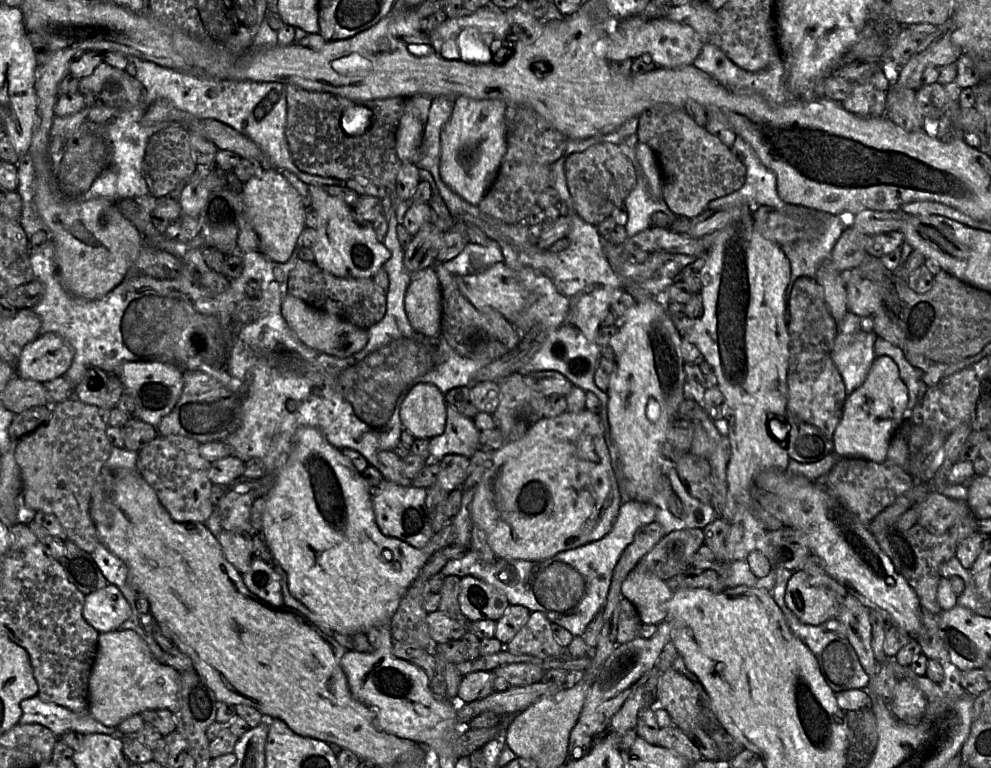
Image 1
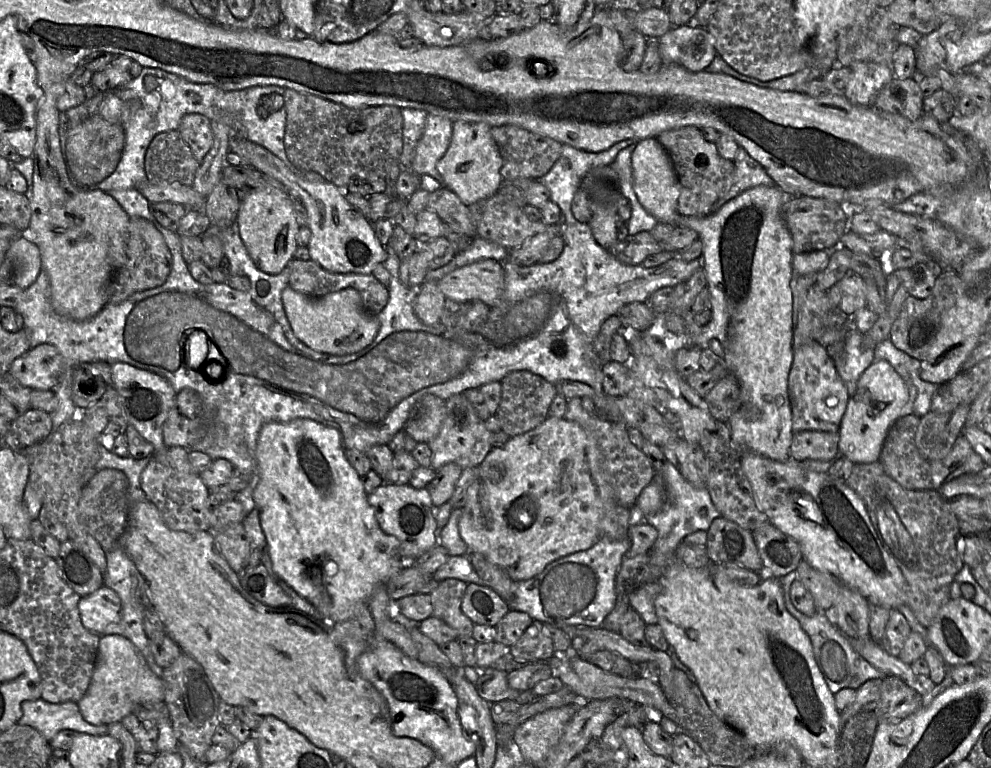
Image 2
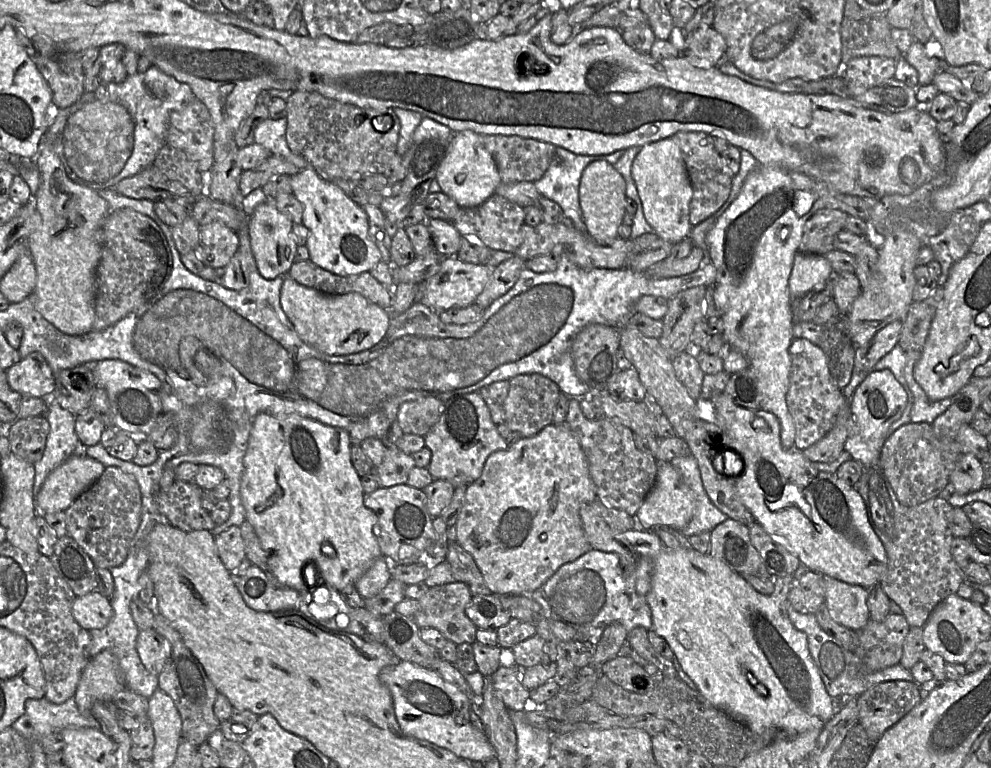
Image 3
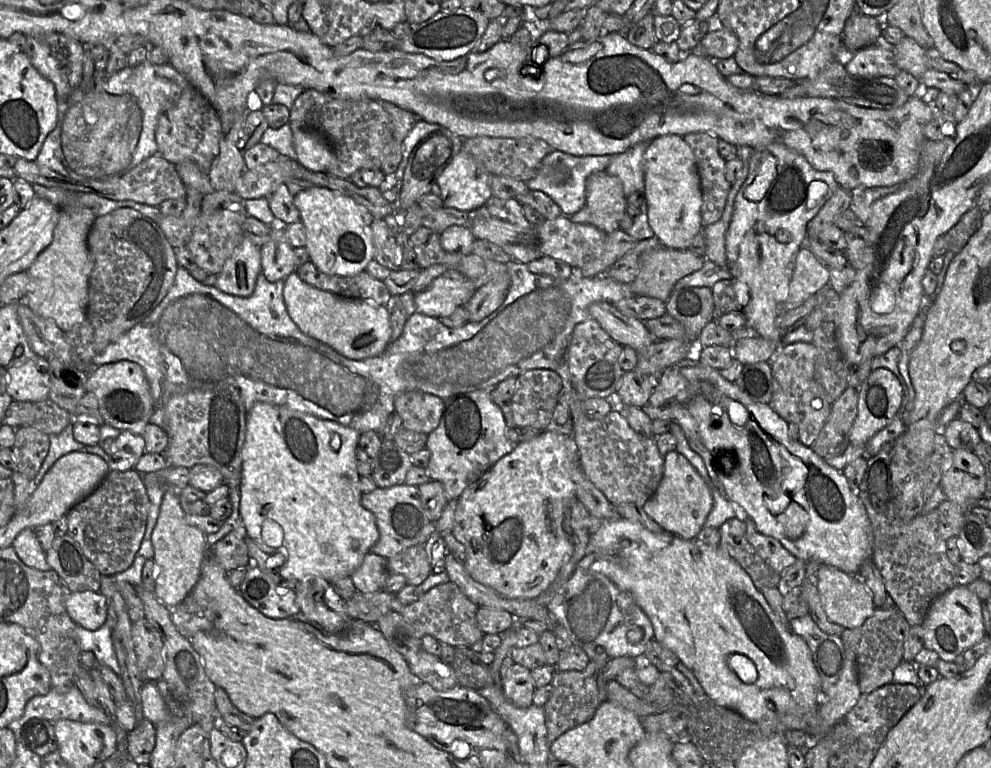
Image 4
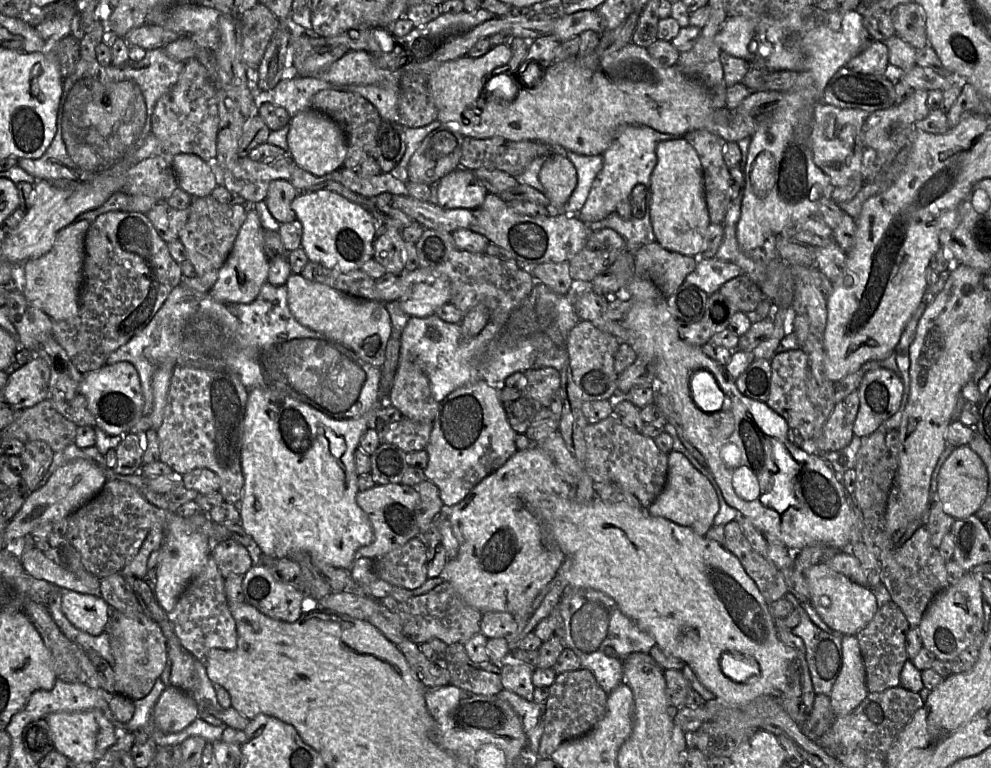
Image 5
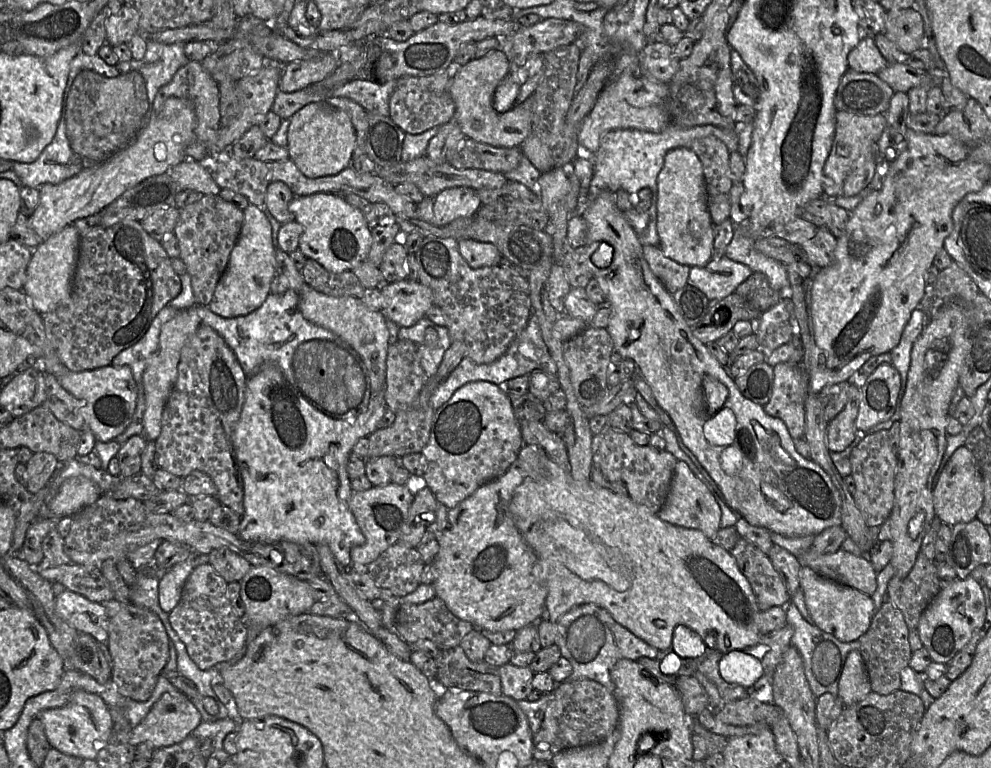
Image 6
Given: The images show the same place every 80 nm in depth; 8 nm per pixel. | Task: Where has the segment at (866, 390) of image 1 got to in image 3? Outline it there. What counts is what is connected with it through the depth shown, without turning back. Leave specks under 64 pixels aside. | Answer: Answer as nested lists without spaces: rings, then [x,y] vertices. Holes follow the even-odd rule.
[[[873,369],[867,373],[850,399],[851,419],[844,450],[850,453],[853,460],[864,467],[878,462],[889,427],[901,416],[906,401],[907,393],[891,370]]]

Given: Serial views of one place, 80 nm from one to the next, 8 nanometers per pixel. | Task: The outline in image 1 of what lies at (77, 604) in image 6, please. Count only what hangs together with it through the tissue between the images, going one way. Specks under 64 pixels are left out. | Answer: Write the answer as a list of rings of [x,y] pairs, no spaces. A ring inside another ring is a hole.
[[[107,584],[85,596],[82,615],[84,620],[99,634],[119,629],[131,615],[131,608],[120,590]]]

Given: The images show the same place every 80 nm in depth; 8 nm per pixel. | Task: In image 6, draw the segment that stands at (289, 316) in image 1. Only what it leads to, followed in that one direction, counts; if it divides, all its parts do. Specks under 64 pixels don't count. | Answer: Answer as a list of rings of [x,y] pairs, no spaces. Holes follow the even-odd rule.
[[[304,285],[299,292],[299,309],[306,320],[330,330],[353,347],[368,369],[372,393],[385,392],[386,360],[391,344],[387,319],[382,310],[371,309],[356,297],[325,295],[309,285]]]

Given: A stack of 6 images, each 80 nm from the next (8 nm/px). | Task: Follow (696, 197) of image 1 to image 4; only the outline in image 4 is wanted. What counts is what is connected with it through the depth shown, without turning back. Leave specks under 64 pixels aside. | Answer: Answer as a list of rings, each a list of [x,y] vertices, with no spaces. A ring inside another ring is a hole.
[[[709,133],[683,136],[696,160],[702,191],[701,223],[703,228],[717,222],[724,211],[732,184],[726,179],[726,160],[720,155],[720,138]]]

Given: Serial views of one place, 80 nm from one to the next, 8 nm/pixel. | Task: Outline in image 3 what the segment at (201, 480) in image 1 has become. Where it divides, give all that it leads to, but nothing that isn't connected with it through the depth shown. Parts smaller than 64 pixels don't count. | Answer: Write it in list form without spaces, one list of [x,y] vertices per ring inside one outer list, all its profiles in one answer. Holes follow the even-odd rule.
[[[175,479],[168,491],[159,491],[156,495],[158,512],[164,515],[168,522],[186,532],[208,530],[212,531],[216,524],[212,520],[210,513],[202,507],[203,490],[193,482],[184,482]]]

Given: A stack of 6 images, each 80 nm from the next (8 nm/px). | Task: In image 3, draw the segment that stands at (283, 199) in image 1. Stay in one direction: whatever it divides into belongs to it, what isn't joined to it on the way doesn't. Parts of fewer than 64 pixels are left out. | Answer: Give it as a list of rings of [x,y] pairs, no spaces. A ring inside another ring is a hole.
[[[268,200],[258,205],[249,216],[248,234],[256,266],[262,277],[268,280],[289,272],[295,262],[297,244],[292,233],[292,220]]]

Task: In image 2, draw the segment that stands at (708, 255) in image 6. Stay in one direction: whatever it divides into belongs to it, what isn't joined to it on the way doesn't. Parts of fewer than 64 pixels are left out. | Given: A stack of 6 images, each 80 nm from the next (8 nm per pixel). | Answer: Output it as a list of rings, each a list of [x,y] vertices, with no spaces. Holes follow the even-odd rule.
[[[656,138],[640,140],[632,154],[632,187],[643,208],[658,222],[674,224],[681,188],[672,161]]]

